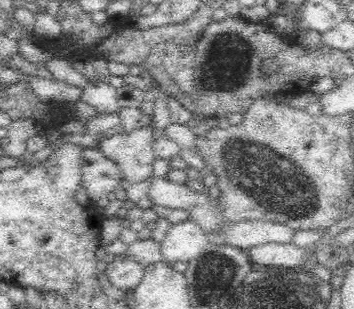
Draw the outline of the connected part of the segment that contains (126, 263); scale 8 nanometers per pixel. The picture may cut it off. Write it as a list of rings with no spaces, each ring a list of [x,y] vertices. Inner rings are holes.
[[[127,253],[116,255],[112,261],[107,261],[105,270],[109,287],[117,287],[120,293],[132,289],[144,275],[144,269],[145,267],[133,261]]]

